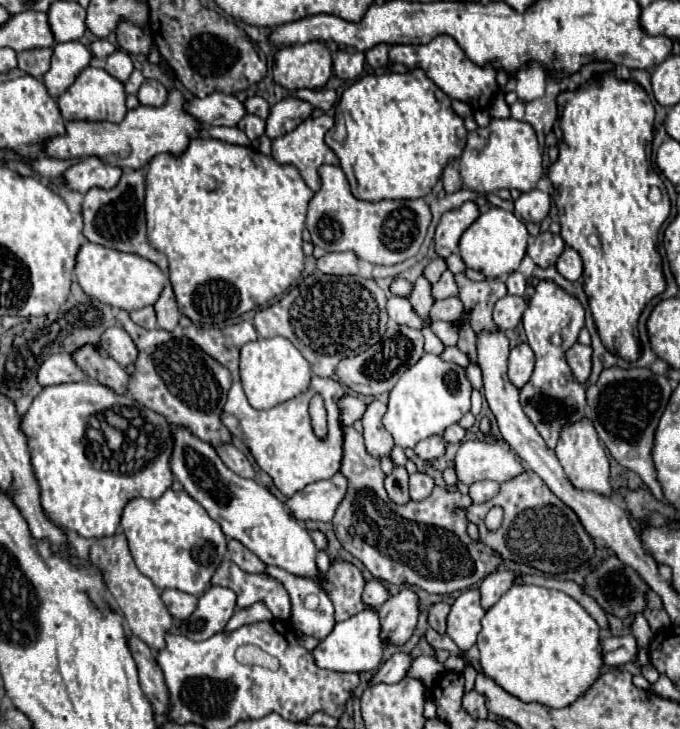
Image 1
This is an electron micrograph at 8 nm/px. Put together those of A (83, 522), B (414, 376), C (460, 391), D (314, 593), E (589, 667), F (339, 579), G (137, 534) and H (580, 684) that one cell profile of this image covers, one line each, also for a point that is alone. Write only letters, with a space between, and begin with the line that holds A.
A
B C
D
E H
F
G

